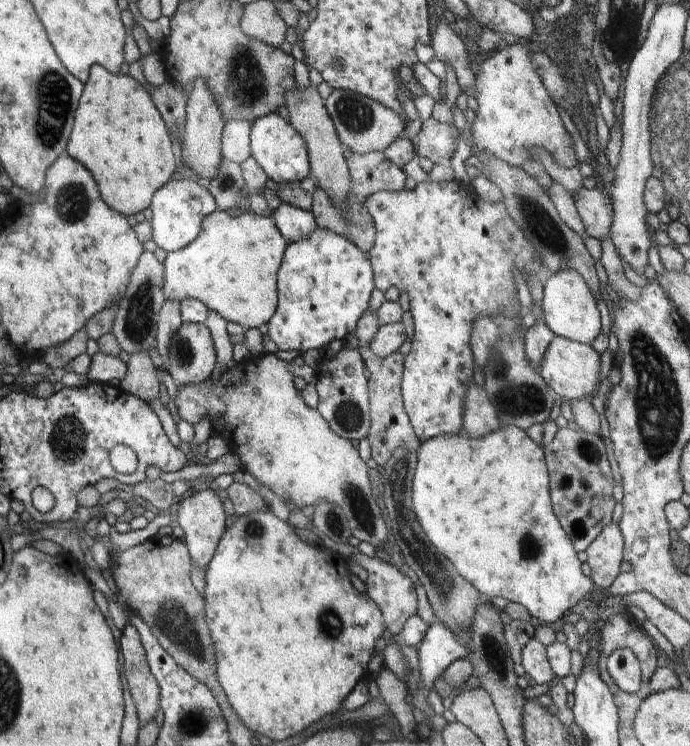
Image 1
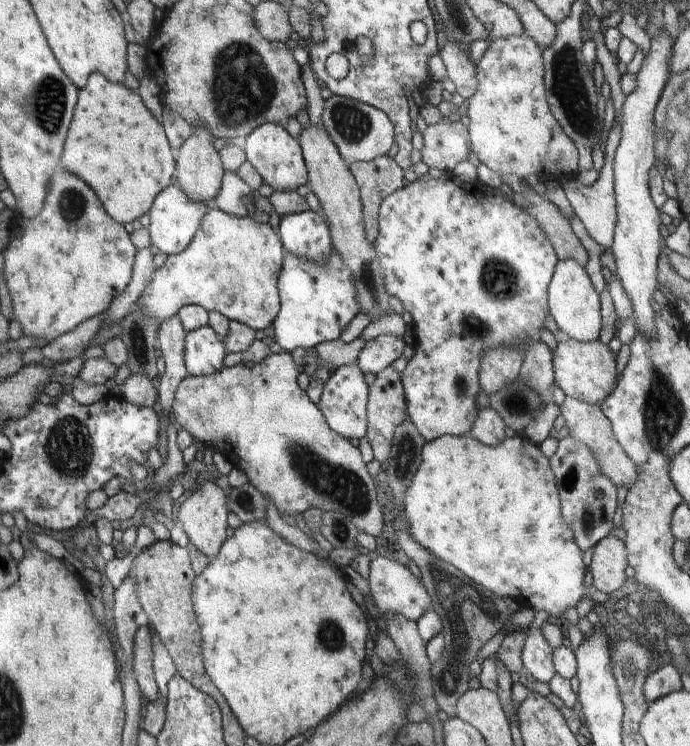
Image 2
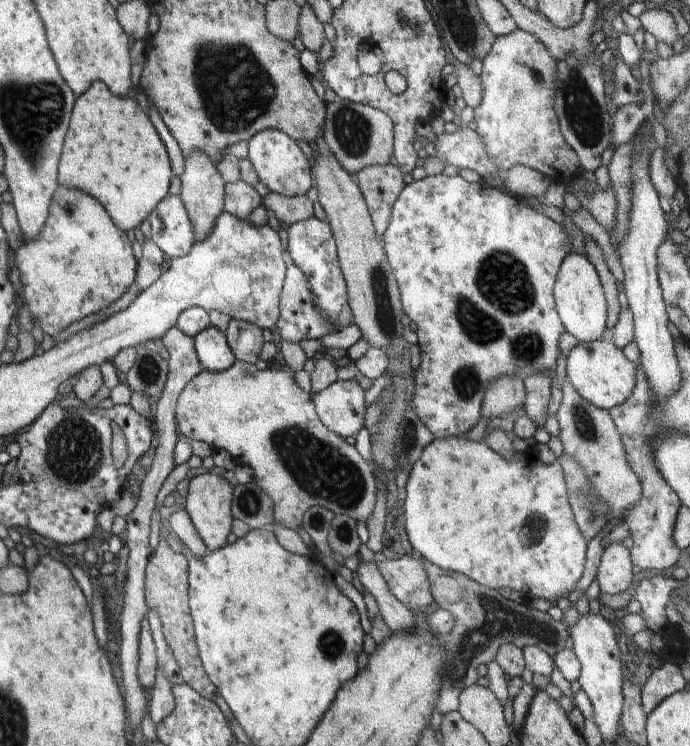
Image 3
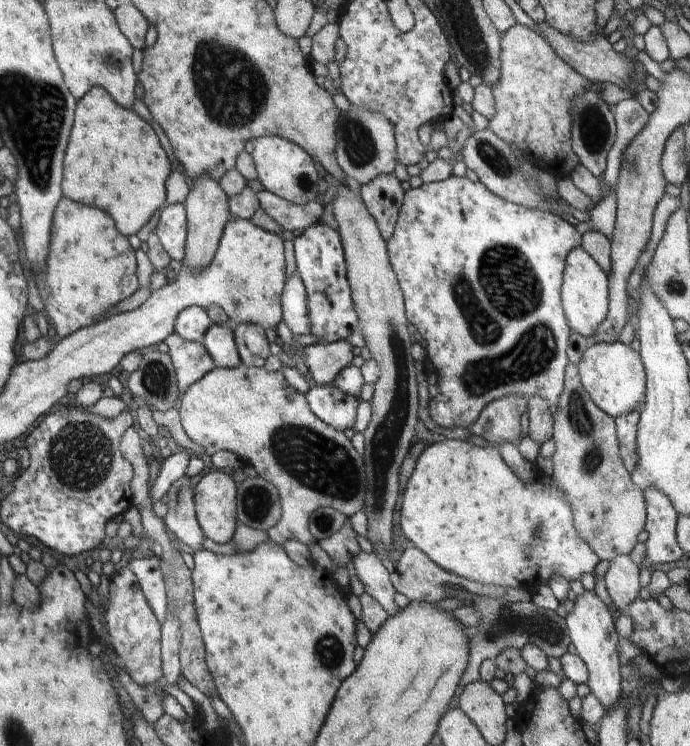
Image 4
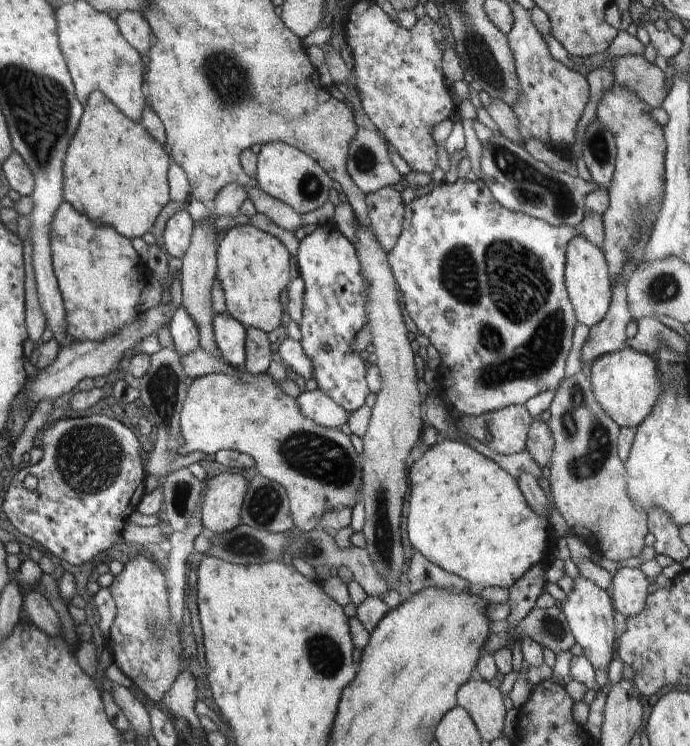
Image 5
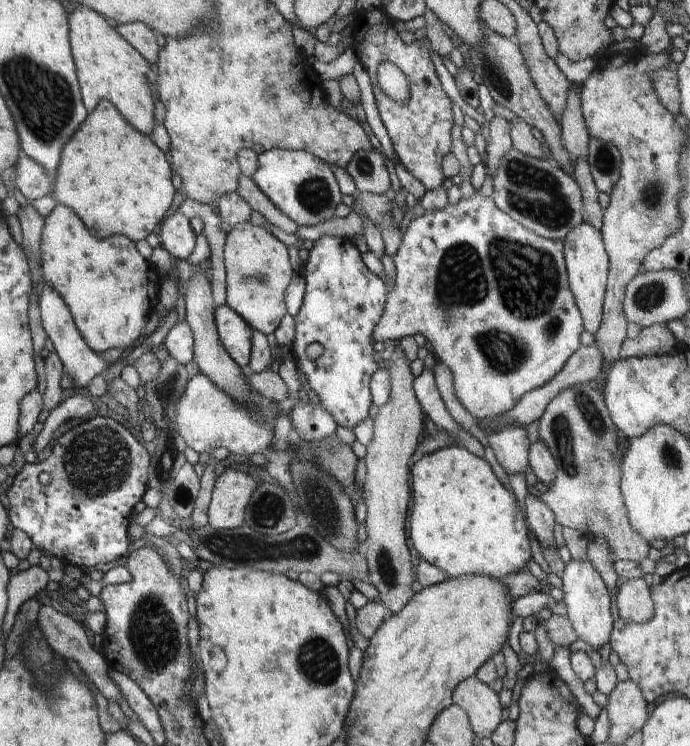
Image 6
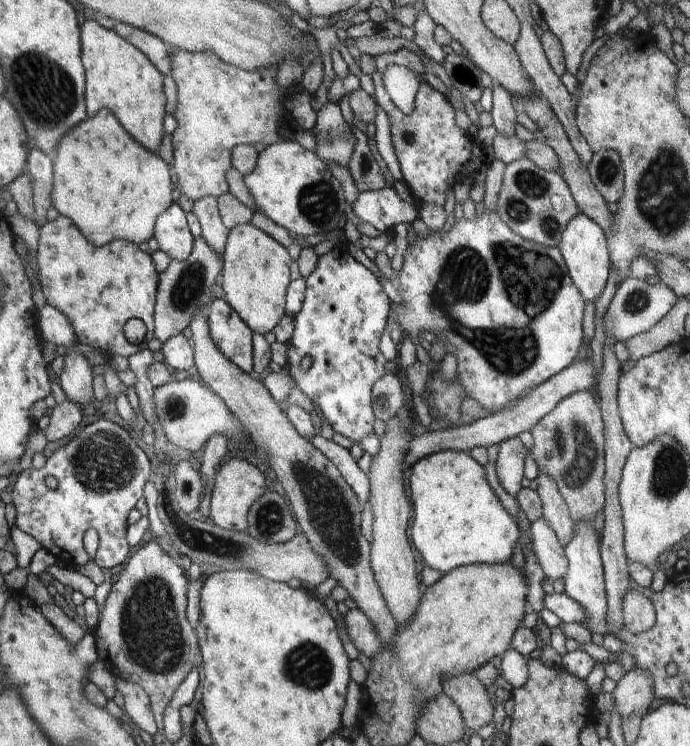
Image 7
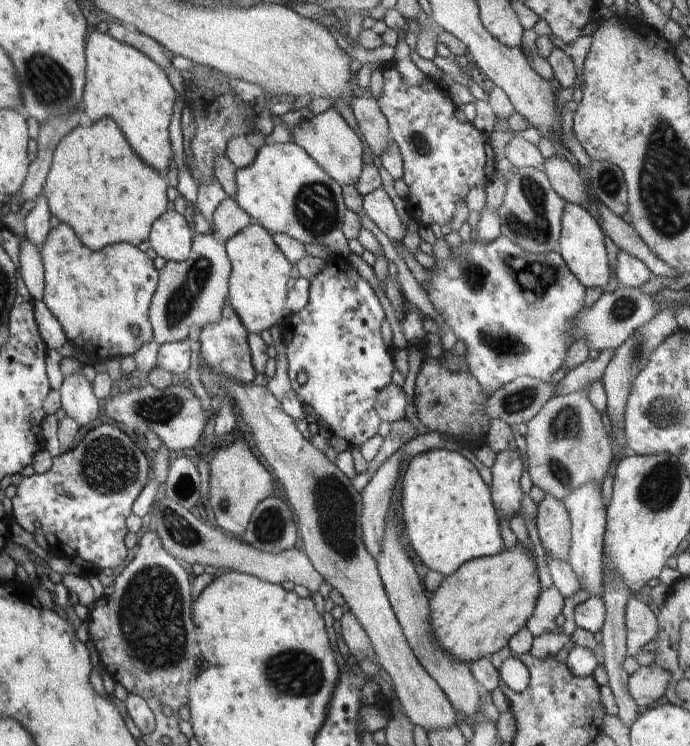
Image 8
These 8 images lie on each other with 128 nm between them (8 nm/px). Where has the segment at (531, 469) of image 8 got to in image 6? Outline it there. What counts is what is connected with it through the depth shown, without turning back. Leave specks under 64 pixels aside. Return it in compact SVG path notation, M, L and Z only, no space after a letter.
M588 382L560 390L560 394L550 400L545 414L540 418L538 432L540 440L550 450L557 467L554 482L550 484L550 488L542 498L542 502L552 510L556 522L562 527L580 530L584 538L590 540L595 536L603 536L617 559L639 563L647 558L651 546L644 536L640 536L640 532L634 532L634 528L630 526L628 510L620 491L622 464L616 456L619 449L616 440L619 440L621 433L612 423L602 394Z

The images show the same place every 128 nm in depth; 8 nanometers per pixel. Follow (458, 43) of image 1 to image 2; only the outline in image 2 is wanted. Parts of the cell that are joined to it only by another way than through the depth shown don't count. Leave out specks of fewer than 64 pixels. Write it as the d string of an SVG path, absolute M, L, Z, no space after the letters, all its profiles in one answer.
M449 40L446 46L439 50L439 55L447 68L449 79L456 86L456 92L464 100L470 100L476 92L478 79L476 66L470 61L467 50Z

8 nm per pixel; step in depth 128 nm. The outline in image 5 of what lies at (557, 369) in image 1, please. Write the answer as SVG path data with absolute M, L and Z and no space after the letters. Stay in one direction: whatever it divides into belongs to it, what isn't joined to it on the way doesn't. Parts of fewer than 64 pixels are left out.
M630 346L598 356L590 365L590 384L598 405L618 427L636 429L652 412L652 406L662 392L660 376L656 372L654 358L646 352L638 352Z

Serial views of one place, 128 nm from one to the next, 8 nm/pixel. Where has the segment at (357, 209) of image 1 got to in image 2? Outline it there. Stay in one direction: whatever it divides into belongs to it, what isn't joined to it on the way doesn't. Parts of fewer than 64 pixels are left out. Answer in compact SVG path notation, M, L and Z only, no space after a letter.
M387 155L368 162L350 162L348 165L360 191L365 233L367 239L374 244L379 233L380 205L387 196L406 184L405 170Z

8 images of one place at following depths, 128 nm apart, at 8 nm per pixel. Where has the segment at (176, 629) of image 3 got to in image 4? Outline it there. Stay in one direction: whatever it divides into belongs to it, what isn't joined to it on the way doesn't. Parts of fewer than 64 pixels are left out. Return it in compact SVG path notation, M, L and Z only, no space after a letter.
M130 426L130 428L124 431L118 449L121 455L133 466L134 476L130 483L131 491L133 492L131 504L136 506L140 512L144 532L163 548L160 558L163 581L166 583L167 588L167 602L168 605L174 607L174 614L178 617L182 629L179 652L181 673L188 679L188 682L190 682L192 686L195 686L200 692L203 692L210 698L210 692L215 692L215 684L205 661L206 650L201 635L201 628L196 618L197 612L193 597L194 587L191 570L184 564L180 551L172 546L170 534L165 528L165 522L154 514L153 504L149 497L149 482L151 481L150 477L153 473L153 465L149 465L148 461L146 461L144 453L142 453L142 445L140 445L140 436L133 426Z

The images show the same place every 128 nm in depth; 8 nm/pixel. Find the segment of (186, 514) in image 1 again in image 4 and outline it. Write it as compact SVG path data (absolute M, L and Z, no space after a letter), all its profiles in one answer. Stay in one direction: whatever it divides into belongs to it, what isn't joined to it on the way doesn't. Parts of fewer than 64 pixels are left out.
M210 471L193 488L200 528L206 537L218 544L230 542L235 533L237 486L232 475Z

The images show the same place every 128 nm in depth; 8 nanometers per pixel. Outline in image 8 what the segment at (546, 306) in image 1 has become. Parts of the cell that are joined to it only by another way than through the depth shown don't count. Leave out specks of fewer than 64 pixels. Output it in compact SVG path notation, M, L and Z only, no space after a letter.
M567 202L561 216L561 233L559 236L560 254L572 274L588 288L608 284L610 278L610 265L604 246L604 233L599 222L580 205Z

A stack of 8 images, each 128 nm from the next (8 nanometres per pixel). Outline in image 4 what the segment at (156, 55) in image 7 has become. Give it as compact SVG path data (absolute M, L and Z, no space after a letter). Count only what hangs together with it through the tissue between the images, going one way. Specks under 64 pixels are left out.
M131 2L127 5L118 5L113 11L120 32L130 41L133 48L143 50L146 47L144 41L150 24L143 12Z

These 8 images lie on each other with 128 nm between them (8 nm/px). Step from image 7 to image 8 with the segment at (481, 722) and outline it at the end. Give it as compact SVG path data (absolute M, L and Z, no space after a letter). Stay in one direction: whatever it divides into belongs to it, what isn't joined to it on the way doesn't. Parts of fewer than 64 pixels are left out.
M387 516L382 548L376 562L392 610L402 627L414 656L426 669L426 672L438 683L438 686L450 699L455 710L464 712L469 721L482 708L482 686L472 676L468 664L455 659L450 653L439 647L439 642L435 639L431 627L429 599L426 597L424 589L422 589L420 577L414 570L414 565L412 565L409 556L406 554L405 546L401 541L400 525L393 517Z

